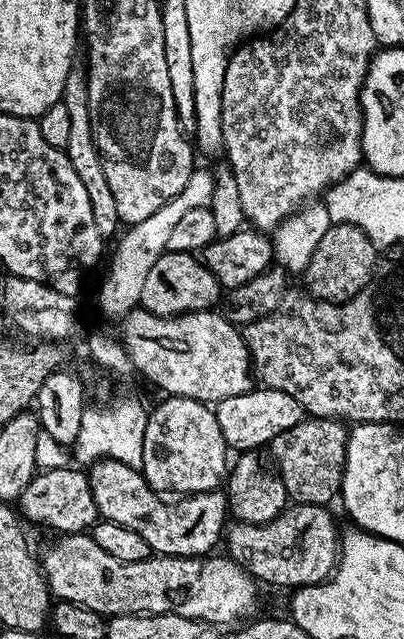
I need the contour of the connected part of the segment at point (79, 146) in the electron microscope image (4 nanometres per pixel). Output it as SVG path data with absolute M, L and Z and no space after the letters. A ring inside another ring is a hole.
M74 67L69 70L65 80L65 96L67 116L71 118L71 128L67 131L67 147L65 154L71 159L71 167L75 167L75 175L87 190L87 199L91 199L91 216L95 218L95 227L99 227L102 238L116 238L123 222L119 215L119 207L115 207L115 195L111 195L111 186L107 183L107 175L103 175L103 163L95 143L95 135L91 131L91 107L89 106L89 84L85 78L85 69Z

